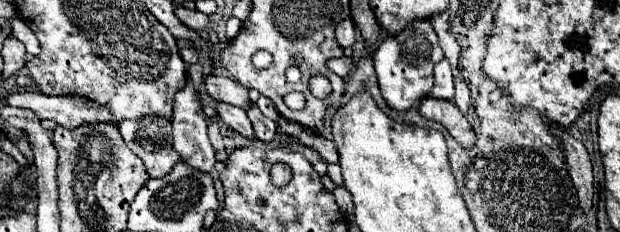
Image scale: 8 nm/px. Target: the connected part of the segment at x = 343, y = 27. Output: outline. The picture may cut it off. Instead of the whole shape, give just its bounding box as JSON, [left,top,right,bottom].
[335,19,353,47]

